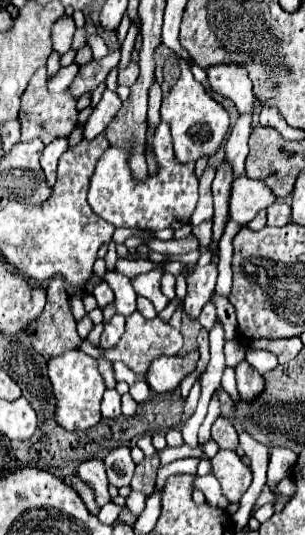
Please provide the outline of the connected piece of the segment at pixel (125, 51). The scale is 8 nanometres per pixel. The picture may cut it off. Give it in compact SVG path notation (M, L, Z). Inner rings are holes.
M131 22L131 28L129 28L126 38L122 44L121 48L121 60L119 62L118 68L119 70L125 68L128 66L129 62L131 62L131 53L133 50L133 47L135 45L135 40L137 38L137 24L135 22Z

